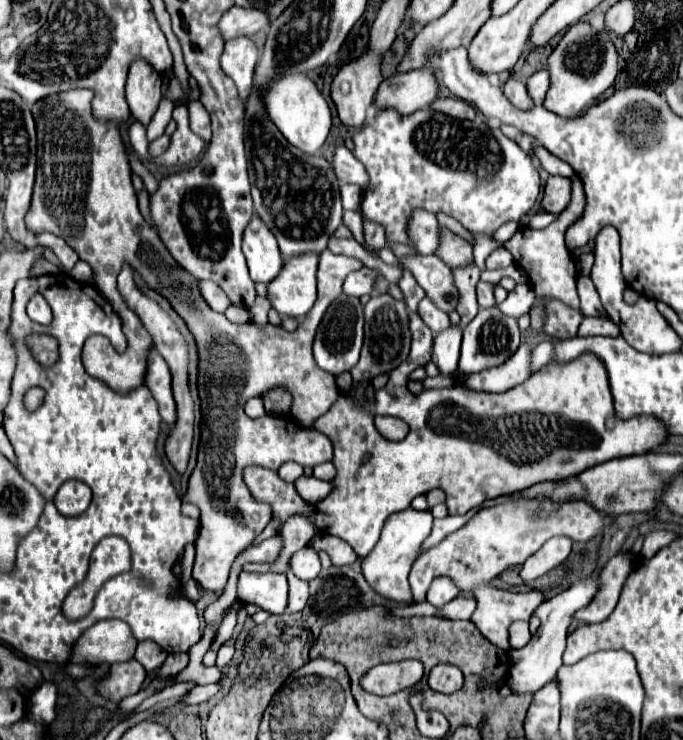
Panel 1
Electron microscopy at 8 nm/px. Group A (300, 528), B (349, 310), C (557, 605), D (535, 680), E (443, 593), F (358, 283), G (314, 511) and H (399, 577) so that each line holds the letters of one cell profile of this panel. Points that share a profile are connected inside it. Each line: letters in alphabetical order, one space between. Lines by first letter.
A
B
C D
E
F
G
H

